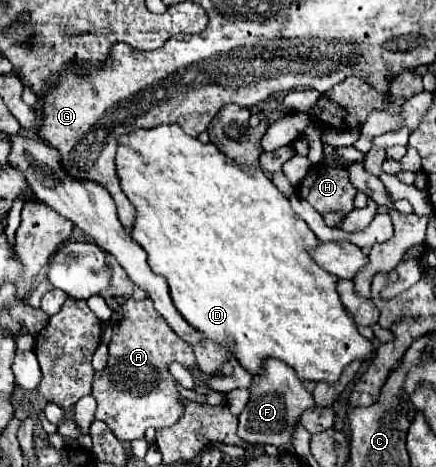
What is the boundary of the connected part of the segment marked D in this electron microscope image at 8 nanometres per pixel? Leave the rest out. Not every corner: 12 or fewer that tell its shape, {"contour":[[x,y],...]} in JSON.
{"contour":[[179,125],[121,135],[131,239],[241,367],[365,361],[309,225]]}

